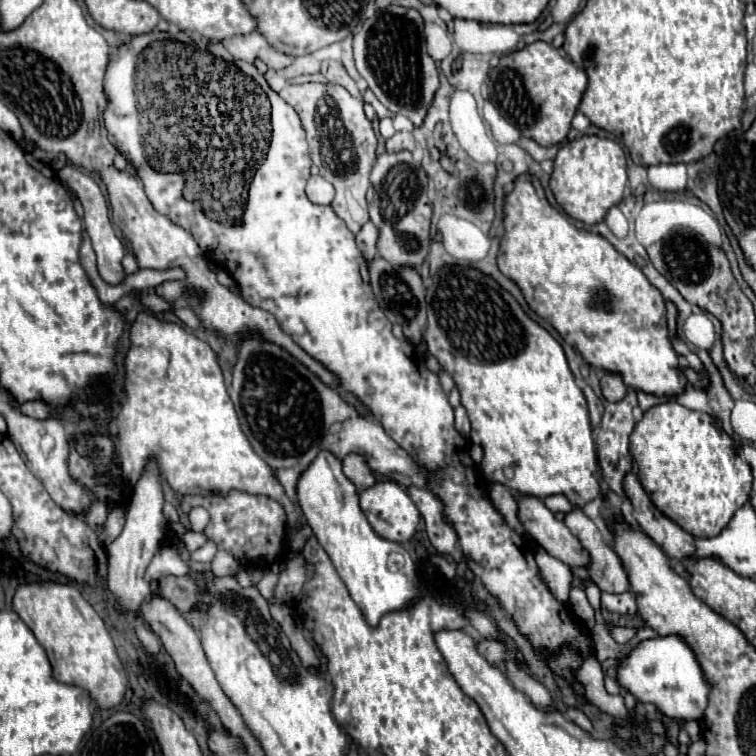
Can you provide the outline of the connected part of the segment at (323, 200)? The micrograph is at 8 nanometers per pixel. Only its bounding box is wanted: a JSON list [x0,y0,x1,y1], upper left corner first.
[305,176,335,204]

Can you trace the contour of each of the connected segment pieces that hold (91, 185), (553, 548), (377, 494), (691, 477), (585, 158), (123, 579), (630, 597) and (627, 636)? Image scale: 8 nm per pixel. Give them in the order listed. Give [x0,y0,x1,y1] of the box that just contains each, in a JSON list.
[[57,164,125,286],[519,498,591,568],[361,480,419,542],[629,402,753,538],[549,136,627,224],[107,456,167,612],[601,592,637,614],[607,624,635,644]]

